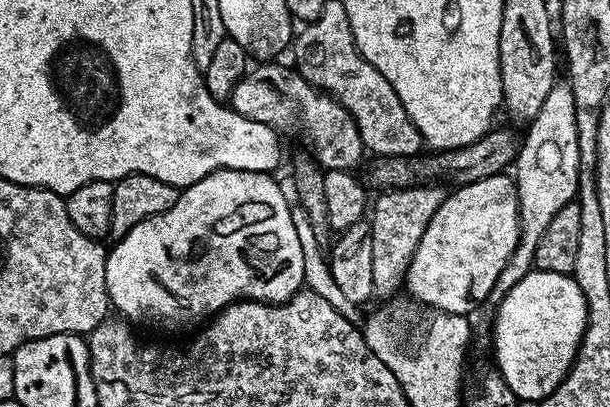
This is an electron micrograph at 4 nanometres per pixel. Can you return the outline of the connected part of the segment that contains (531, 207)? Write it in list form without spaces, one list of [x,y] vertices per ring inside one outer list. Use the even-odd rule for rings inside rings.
[[[555,83],[552,91],[548,91],[548,99],[544,99],[544,107],[540,107],[534,120],[525,126],[526,137],[524,133],[524,144],[519,148],[516,162],[520,219],[518,249],[512,251],[508,263],[504,263],[504,271],[500,271],[501,278],[496,279],[495,289],[489,295],[491,302],[501,302],[504,294],[512,291],[512,287],[516,287],[524,275],[531,273],[534,269],[536,243],[540,243],[548,223],[552,223],[553,217],[560,212],[560,207],[575,200],[580,175],[580,143],[574,136],[575,119],[576,103],[572,91]]]

